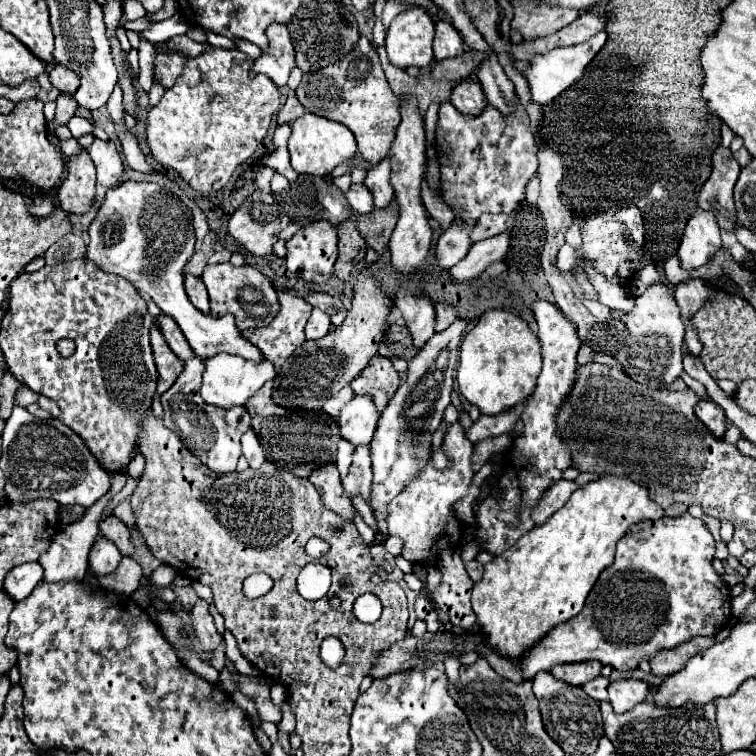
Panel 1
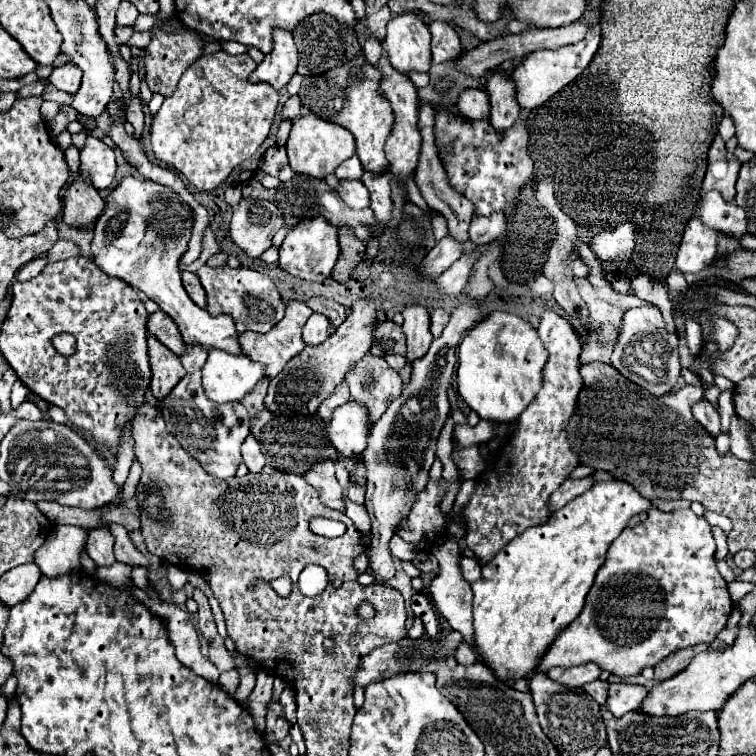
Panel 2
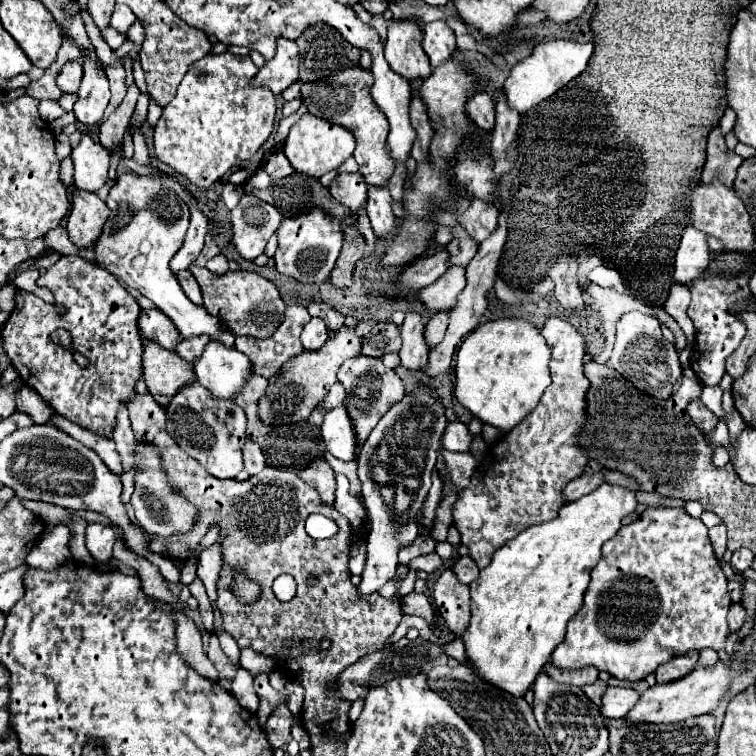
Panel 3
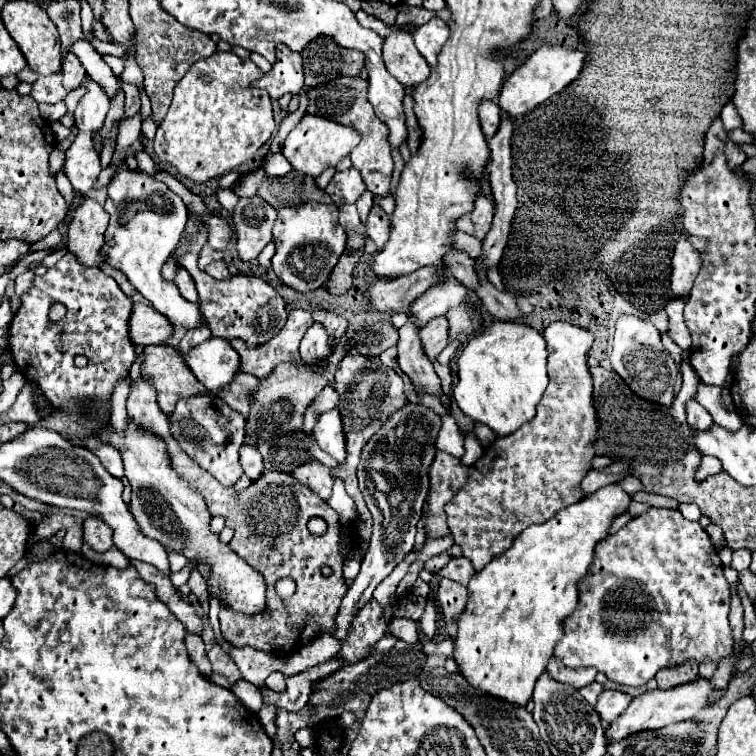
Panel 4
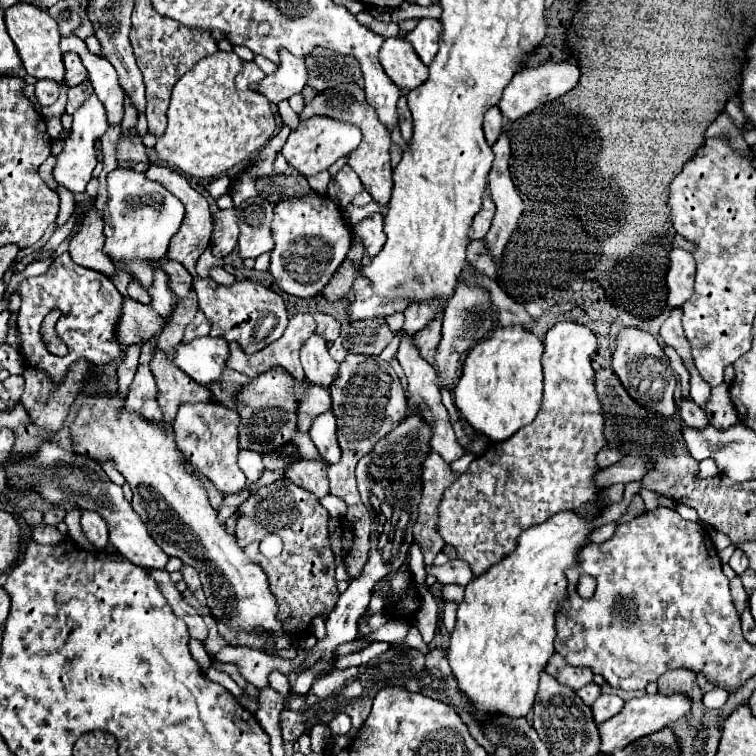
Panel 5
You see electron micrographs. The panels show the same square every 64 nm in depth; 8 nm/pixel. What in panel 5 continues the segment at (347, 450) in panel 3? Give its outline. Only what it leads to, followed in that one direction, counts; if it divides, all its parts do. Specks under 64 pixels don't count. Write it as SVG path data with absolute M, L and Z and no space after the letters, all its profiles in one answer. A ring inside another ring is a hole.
M332 412L316 416L308 434L326 464L336 464L340 460L340 446L336 444L336 418L332 416Z

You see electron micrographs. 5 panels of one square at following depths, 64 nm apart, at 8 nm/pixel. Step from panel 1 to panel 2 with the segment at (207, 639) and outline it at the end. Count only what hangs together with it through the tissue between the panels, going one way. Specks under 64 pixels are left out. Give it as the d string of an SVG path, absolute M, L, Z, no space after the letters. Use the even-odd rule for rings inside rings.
M194 588L192 598L198 602L198 630L200 630L202 636L208 638L208 640L216 638L218 632L216 632L214 616L212 616L212 612L210 612L210 604L208 604L206 594L204 594L200 588Z

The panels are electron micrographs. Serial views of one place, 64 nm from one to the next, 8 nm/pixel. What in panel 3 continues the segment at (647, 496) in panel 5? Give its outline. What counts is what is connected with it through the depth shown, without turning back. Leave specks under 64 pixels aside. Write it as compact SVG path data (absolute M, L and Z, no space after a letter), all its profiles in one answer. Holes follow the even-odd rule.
M603 468L602 472L604 472L605 481L607 483L620 485L632 491L638 490L638 485L632 477L623 475L620 472L608 470L606 468Z

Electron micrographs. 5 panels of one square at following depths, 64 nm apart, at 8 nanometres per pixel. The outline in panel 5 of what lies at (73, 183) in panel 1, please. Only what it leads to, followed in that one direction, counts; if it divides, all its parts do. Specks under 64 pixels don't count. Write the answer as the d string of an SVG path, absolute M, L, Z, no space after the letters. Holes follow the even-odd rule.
M92 208L86 216L80 218L76 232L70 238L68 254L72 260L84 268L102 272L108 278L116 276L116 266L108 254L104 254L104 220Z

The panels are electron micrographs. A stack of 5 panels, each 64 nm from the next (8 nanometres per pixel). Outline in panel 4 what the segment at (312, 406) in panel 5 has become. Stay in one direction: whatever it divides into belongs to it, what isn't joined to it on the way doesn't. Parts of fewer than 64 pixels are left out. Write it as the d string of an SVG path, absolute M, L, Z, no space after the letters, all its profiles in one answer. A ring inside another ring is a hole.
M326 386L326 388L310 402L310 406L306 408L302 430L304 430L306 434L310 434L312 428L314 428L314 424L316 424L316 420L318 420L318 416L320 416L322 412L332 410L332 408L336 408L336 392L332 392L332 386Z

